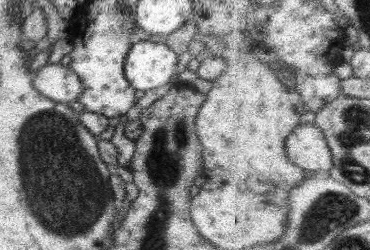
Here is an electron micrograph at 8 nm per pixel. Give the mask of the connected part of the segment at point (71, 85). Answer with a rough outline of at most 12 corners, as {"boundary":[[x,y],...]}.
{"boundary":[[39,61],[32,86],[53,103],[72,103],[81,79],[60,63]]}

